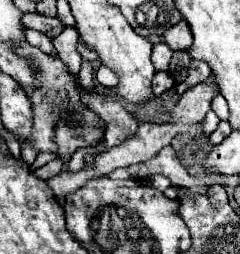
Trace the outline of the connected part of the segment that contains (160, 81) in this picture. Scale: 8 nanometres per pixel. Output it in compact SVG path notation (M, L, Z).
M158 71L154 75L154 81L152 81L152 91L154 95L162 95L166 89L172 89L176 83L174 83L174 77L170 75L170 71Z

